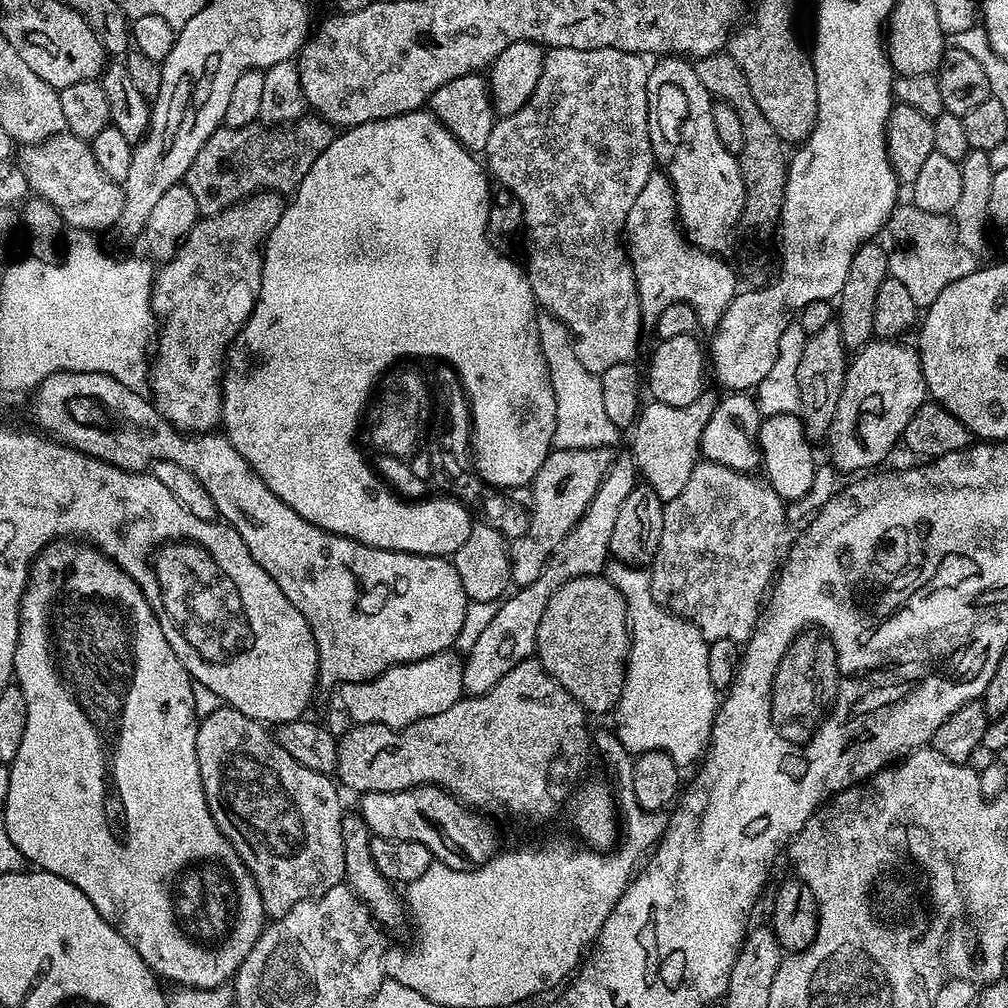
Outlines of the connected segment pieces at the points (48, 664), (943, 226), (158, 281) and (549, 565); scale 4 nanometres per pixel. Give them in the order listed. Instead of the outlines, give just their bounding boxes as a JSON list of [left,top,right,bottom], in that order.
[[2,542,266,988],[886,202,978,310],[150,192,286,434],[464,454,638,696]]

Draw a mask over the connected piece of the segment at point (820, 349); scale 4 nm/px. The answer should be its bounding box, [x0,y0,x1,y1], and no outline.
[797,322,849,442]

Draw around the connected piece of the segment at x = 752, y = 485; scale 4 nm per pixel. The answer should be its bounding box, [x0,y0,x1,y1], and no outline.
[650,459,785,645]

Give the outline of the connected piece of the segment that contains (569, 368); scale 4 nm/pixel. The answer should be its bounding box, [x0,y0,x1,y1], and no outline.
[538,314,618,450]

